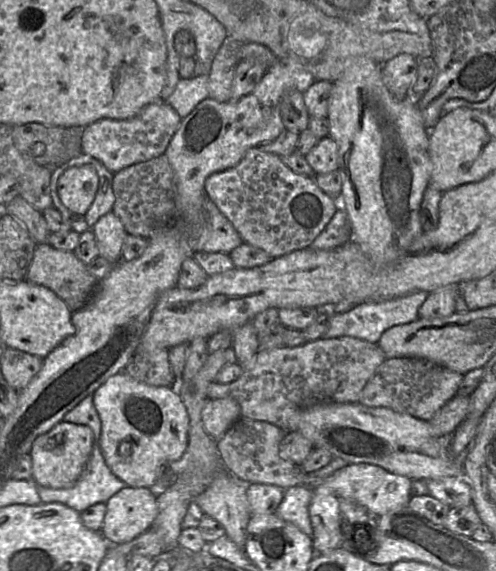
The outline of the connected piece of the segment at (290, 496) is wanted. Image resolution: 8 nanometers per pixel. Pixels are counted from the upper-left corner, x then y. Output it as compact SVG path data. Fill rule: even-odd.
M292 486L285 490L282 502L275 514L284 521L294 524L312 538L313 528L309 516L309 504L314 489L310 486Z

